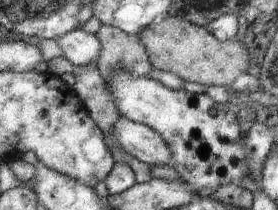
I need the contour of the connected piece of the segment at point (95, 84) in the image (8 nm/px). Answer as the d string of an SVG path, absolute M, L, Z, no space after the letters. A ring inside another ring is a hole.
M74 65L70 72L75 76L75 83L73 84L74 90L82 101L82 104L85 106L85 109L89 112L94 124L96 124L96 126L102 131L105 143L112 153L114 162L127 164L134 171L137 183L146 183L154 178L150 173L151 166L138 160L135 156L128 154L126 151L123 151L123 148L119 147L118 141L114 138L113 128L117 123L120 114L118 107L112 98L112 93L105 85L105 80L101 77L97 66L91 65L90 67L77 67Z

